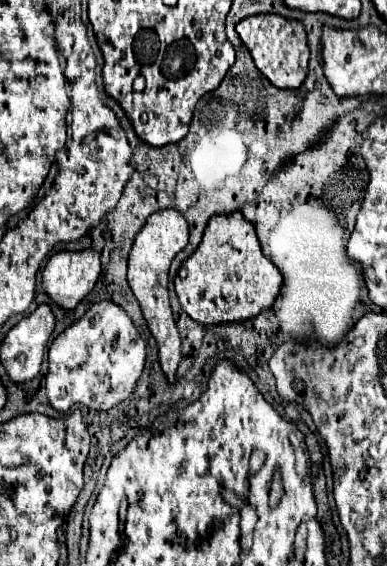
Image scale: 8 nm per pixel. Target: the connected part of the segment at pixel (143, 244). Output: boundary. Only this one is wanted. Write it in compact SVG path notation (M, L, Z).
M176 208L158 210L152 216L148 216L146 224L136 234L134 246L130 250L130 260L128 260L128 284L132 286L142 306L142 312L152 330L152 336L156 338L158 358L170 382L174 382L174 374L180 362L180 334L176 330L176 322L172 318L170 300L168 300L168 268L172 258L186 246L188 232L190 232L188 222Z

